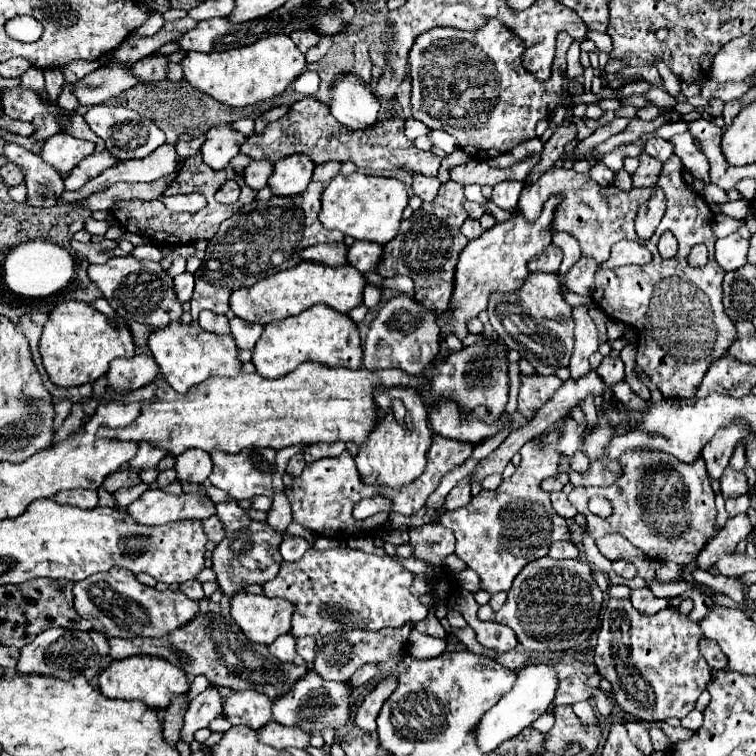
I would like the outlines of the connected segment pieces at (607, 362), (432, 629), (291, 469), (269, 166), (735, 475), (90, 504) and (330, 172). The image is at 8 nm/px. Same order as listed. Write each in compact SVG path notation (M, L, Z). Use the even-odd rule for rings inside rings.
M603 357L601 365L595 369L597 375L605 381L607 387L619 383L625 379L625 373L623 373L623 361L621 359L611 359L611 357Z
M429 613L429 615L425 617L425 621L419 621L419 623L415 625L415 629L421 631L421 633L427 633L427 635L431 635L431 637L439 637L439 639L445 639L445 637L447 637L445 627L439 623L439 619L437 619L433 613Z
M297 453L297 455L293 455L291 459L289 459L289 465L287 465L287 469L285 469L285 473L289 473L289 475L301 475L301 471L305 469L305 459L303 459L303 453Z
M251 161L243 169L243 179L251 189L263 189L267 185L267 179L273 173L273 163L271 161Z
M731 467L725 469L725 473L721 475L721 491L723 497L739 497L745 495L749 491L749 481L745 477L745 473L741 471L733 471Z
M87 489L65 491L65 493L57 493L55 501L63 505L75 505L81 509L93 509L97 507L97 491L87 491Z
M325 161L323 165L317 165L317 167L315 167L313 179L315 179L315 181L325 181L325 183L329 183L339 171L341 171L341 163L339 163L339 161L337 161L337 163L335 163L335 161L329 161L329 163Z

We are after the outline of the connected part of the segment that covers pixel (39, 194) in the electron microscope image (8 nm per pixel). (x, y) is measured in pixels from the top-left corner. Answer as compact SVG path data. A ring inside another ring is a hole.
M7 143L5 155L15 165L21 165L25 173L25 183L29 189L27 203L37 207L51 207L59 203L59 195L63 191L63 179L49 163L45 163L39 155L21 149L17 143Z

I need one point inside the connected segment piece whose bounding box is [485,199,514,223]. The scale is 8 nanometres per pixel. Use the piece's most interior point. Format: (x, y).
(500, 215)

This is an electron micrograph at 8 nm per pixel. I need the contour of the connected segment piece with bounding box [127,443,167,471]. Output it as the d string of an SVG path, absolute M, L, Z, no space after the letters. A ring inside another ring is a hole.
M139 443L139 451L137 455L127 463L129 469L133 471L143 471L143 469L149 469L153 465L157 465L167 453L163 449L157 449L153 445L145 445L145 443Z

